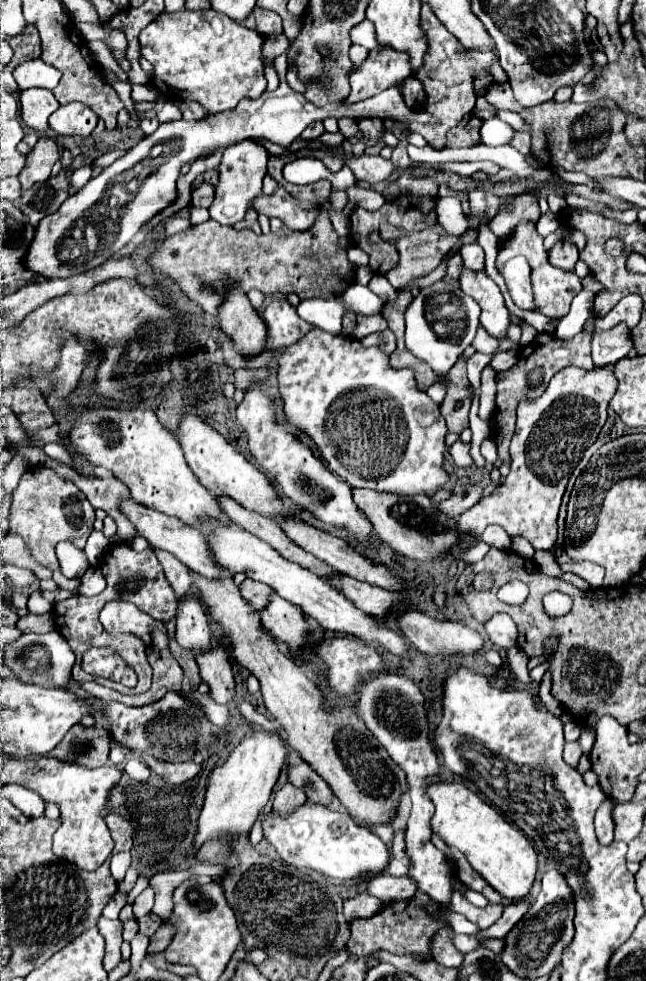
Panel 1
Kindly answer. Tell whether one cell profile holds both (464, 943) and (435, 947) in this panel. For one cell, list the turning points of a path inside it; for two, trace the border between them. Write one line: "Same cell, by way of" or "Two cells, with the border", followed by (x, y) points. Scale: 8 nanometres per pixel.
Two cells, with the border (453, 933), (452, 942), (454, 943), (454, 946), (457, 948), (457, 951), (460, 951), (465, 955)

